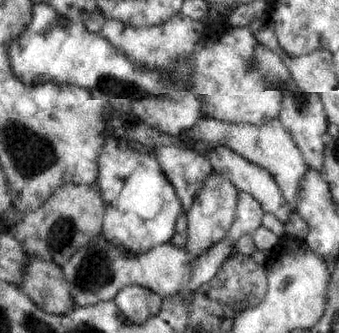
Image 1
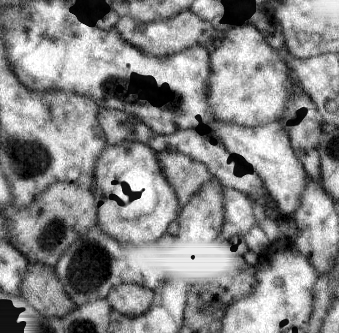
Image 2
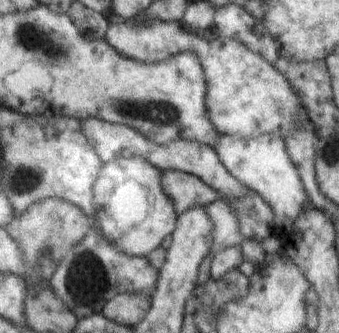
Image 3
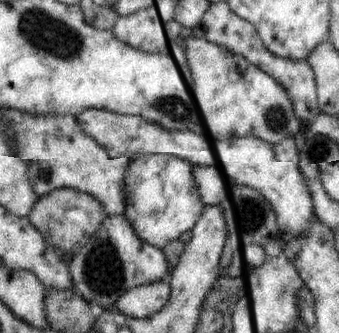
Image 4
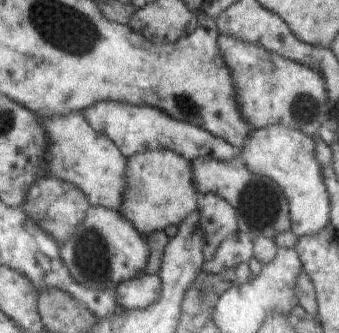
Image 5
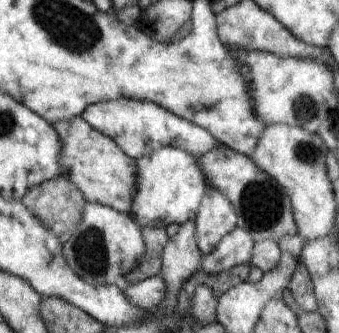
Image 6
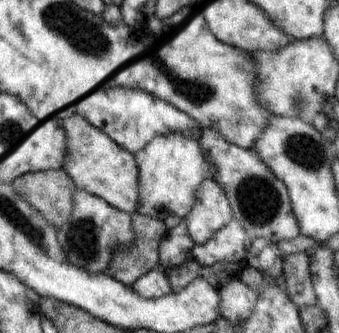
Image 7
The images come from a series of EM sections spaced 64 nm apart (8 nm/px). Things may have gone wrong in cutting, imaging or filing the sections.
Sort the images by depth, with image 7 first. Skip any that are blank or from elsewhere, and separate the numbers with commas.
7, 6, 5, 4, 3, 2, 1

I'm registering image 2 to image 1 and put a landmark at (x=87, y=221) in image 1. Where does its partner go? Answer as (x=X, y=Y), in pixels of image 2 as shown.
(x=80, y=221)

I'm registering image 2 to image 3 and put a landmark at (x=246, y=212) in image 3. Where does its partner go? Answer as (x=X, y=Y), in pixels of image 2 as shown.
(x=253, y=202)

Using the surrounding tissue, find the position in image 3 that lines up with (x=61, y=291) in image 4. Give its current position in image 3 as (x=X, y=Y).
(x=46, y=299)

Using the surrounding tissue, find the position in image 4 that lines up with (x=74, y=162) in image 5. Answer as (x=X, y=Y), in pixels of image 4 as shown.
(x=85, y=169)

